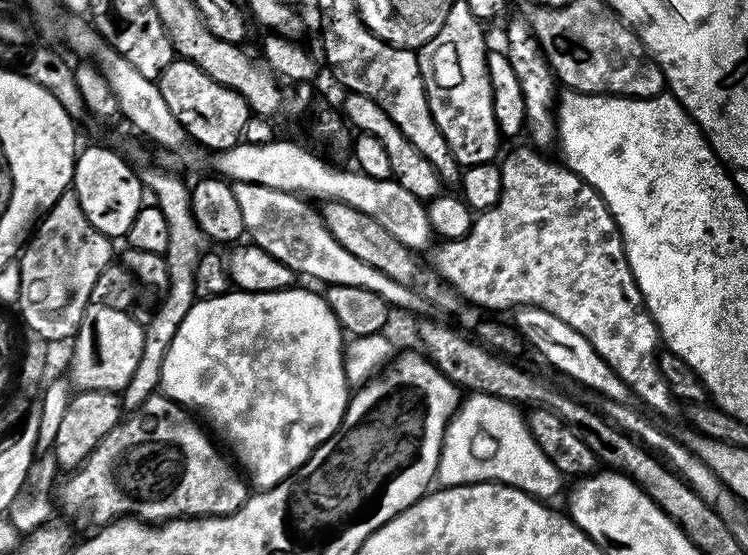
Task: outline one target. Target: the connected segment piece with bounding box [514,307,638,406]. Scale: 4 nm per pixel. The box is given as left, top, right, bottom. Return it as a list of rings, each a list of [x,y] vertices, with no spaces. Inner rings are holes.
[[[518,308],[515,309],[514,316],[516,316],[515,331],[527,343],[529,340],[533,350],[542,359],[549,360],[562,375],[569,376],[570,379],[577,380],[580,384],[585,384],[590,391],[604,396],[605,401],[613,400],[629,406],[637,403],[636,393],[626,386],[626,382],[622,382],[618,373],[599,356],[594,350],[594,346],[590,346],[590,342],[586,338],[582,338],[582,334],[578,334],[578,330],[574,330],[574,326],[566,326],[566,322],[562,322],[562,318],[541,308]]]

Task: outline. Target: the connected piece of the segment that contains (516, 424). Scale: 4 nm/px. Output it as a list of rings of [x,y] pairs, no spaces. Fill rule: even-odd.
[[[469,395],[444,431],[435,483],[446,488],[459,484],[508,484],[541,502],[551,501],[551,496],[560,492],[562,474],[554,462],[542,454],[542,446],[534,442],[527,419],[522,412],[520,416],[520,412],[521,409],[509,400]]]

